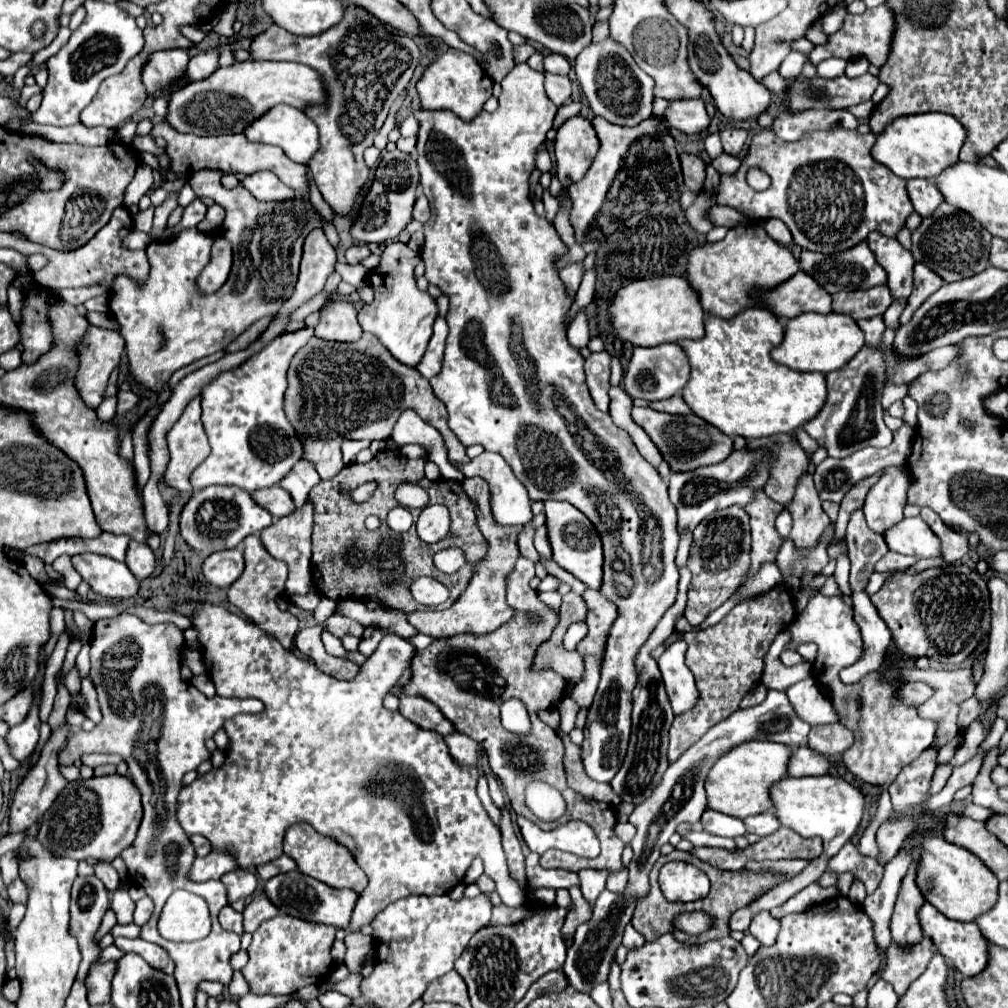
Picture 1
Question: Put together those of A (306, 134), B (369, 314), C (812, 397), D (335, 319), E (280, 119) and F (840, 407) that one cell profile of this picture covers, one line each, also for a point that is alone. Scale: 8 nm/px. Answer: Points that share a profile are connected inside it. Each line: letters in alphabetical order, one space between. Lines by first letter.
A E
B
C
D
F

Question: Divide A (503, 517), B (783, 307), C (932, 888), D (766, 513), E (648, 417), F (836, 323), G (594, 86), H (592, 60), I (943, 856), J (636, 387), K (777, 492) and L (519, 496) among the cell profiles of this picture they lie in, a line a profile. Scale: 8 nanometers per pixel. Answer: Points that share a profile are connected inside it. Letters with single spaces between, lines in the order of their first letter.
A L
B
C I
D
E
F
G H
J
K

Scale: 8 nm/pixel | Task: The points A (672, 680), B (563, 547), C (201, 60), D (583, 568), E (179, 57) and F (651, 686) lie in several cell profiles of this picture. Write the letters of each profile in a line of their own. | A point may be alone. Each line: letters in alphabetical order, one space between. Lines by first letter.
A
B D
C
E
F

